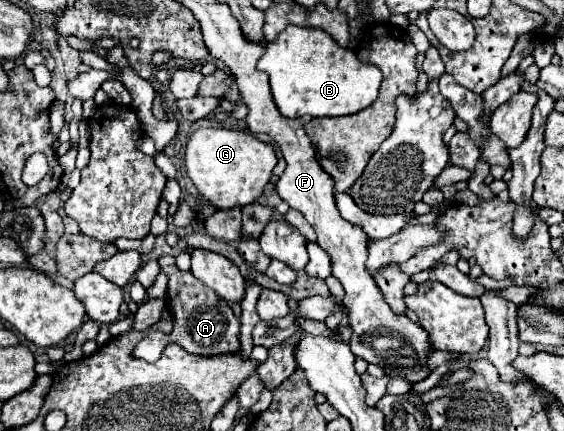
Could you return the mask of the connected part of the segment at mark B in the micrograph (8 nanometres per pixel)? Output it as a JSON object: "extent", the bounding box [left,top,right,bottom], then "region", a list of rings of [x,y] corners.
{"extent":[257,25,383,117],"region":[[[289,25],[265,45],[265,53],[257,63],[259,71],[269,75],[273,101],[283,117],[341,117],[369,107],[379,93],[383,81],[375,65],[361,63],[351,49],[335,45],[321,29],[305,29]]]}

